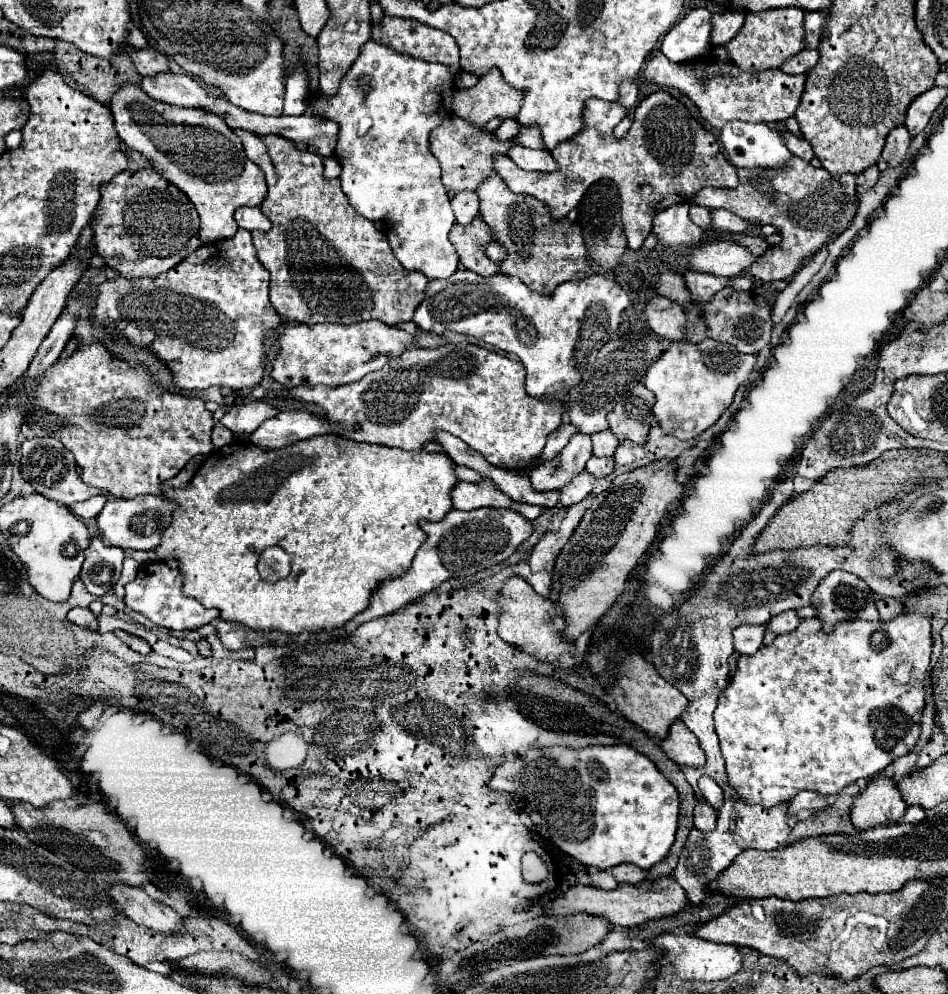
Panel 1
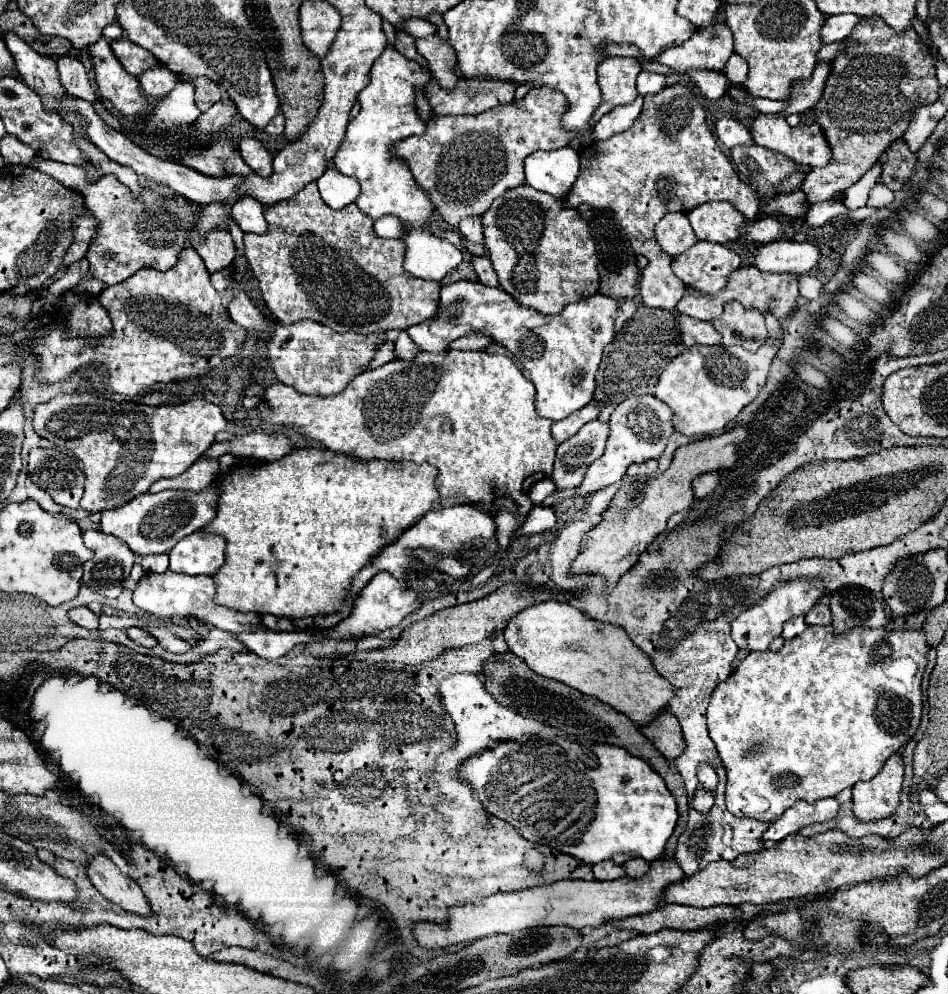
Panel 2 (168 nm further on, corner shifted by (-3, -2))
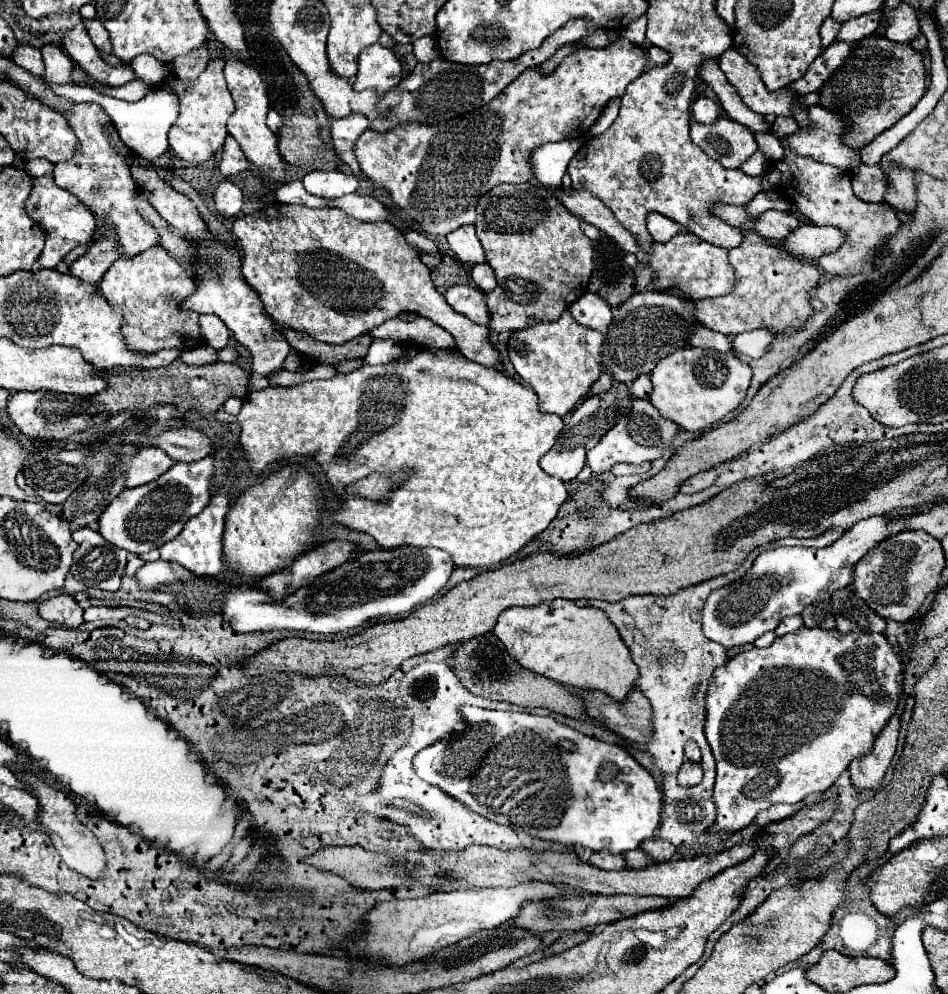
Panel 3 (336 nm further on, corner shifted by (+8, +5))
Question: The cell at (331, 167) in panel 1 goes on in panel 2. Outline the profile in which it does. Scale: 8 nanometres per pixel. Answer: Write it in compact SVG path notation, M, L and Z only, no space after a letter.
M328 168L317 180L320 195L333 209L341 209L351 203L360 193L357 179L343 175L335 168Z

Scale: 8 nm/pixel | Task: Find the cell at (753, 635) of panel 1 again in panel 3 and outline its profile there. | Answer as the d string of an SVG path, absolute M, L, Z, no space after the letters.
M894 510L884 516L870 516L856 522L842 538L820 550L794 546L762 552L740 580L710 592L702 608L704 636L724 648L752 644L764 632L774 630L782 618L802 614L812 602L830 600L832 592L850 584L854 562L878 542L904 530L904 520L906 516L902 516L902 510Z

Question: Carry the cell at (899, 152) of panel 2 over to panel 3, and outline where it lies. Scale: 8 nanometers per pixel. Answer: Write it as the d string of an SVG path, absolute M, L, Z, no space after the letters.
M892 166L886 176L890 178L890 188L886 194L886 202L894 208L912 214L916 208L916 186L914 186L914 172L900 170L900 166Z

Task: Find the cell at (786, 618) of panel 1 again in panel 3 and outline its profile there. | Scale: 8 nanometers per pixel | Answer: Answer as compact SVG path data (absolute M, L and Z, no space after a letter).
M788 616L788 618L784 618L784 620L778 624L778 628L776 628L774 632L776 632L776 636L784 636L784 634L788 634L788 632L798 630L800 626L802 626L802 616Z

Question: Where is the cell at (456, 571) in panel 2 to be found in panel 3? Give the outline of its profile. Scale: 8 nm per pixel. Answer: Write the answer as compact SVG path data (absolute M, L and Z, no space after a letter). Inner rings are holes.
M428 348L410 362L362 366L350 374L302 382L292 388L252 390L236 422L242 426L240 444L254 474L262 474L272 462L294 456L312 458L322 466L324 478L340 502L334 512L340 526L370 534L382 548L410 544L446 550L456 566L486 568L510 558L554 520L566 500L564 482L538 466L540 458L554 446L564 426L562 418L540 412L534 390L518 384L502 370L486 370L468 362L460 352ZM398 472L408 472L408 478L388 498L370 500L346 492L346 486L370 474L390 478Z

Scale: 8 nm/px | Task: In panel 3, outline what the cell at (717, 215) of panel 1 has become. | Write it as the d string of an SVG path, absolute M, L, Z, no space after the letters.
M768 210L768 212L760 214L756 230L758 230L758 234L762 234L764 238L768 238L772 242L784 242L788 238L788 234L792 234L792 230L796 230L802 224L804 222L800 218L796 218L794 214Z

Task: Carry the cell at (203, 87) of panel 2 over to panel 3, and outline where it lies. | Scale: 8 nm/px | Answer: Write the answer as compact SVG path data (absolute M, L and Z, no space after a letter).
M200 46L200 48L194 48L190 54L184 54L184 56L178 56L170 62L172 66L172 72L178 76L178 78L198 78L202 72L204 72L204 66L210 58L210 52L206 46Z

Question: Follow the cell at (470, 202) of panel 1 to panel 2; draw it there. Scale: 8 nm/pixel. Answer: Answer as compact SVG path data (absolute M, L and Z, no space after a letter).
M465 217L459 221L459 233L473 241L473 243L483 243L483 229L481 229L481 217Z

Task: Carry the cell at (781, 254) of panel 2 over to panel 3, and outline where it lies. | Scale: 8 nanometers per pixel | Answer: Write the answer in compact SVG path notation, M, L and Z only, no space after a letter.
M804 224L784 240L782 250L806 260L816 260L822 254L836 252L844 242L846 234L836 226Z

